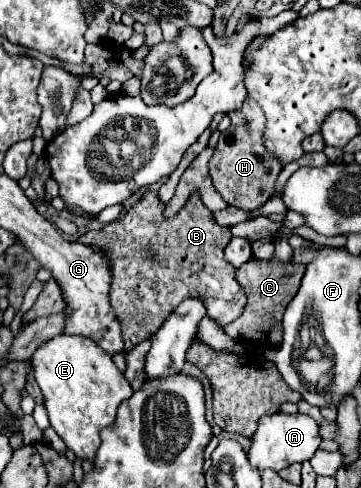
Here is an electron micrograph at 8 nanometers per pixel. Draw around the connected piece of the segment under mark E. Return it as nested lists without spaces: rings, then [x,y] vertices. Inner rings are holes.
[[[68,334],[54,336],[42,344],[32,354],[32,366],[36,382],[44,394],[50,426],[76,454],[76,458],[94,462],[100,448],[100,430],[114,424],[118,406],[122,400],[132,396],[132,388],[124,374],[92,340]]]

